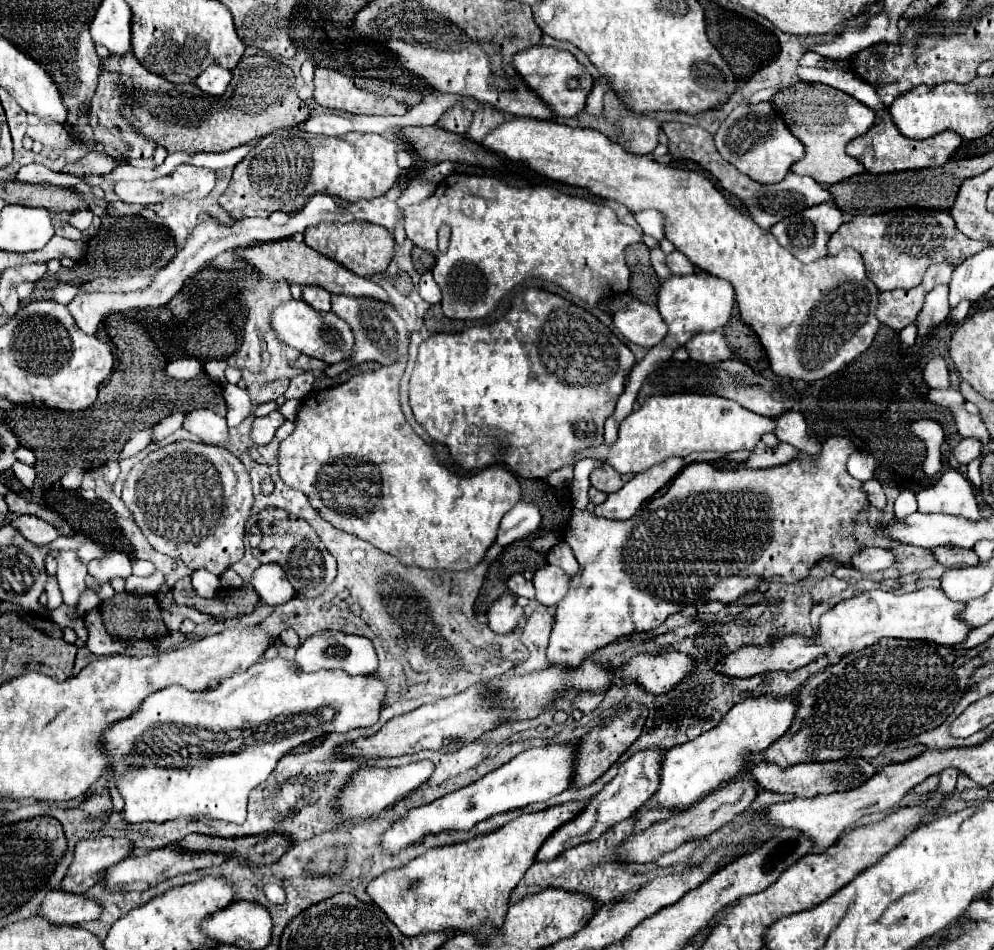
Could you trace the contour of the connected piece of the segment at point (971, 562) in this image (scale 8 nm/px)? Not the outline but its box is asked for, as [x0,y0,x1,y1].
[932,546,978,568]

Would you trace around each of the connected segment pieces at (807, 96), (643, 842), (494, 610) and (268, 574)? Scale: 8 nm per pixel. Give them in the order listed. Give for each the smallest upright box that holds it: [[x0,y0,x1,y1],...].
[[770,82,876,186],[618,770,758,864],[488,592,522,634],[252,564,294,606]]

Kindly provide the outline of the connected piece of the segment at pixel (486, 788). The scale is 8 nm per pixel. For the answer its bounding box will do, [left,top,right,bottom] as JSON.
[382,738,578,852]

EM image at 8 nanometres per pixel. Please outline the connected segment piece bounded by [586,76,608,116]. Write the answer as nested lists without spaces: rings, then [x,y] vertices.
[[[600,76],[600,84],[596,84],[592,88],[592,92],[588,94],[588,102],[586,102],[586,112],[592,114],[592,116],[600,116],[602,114],[602,96],[604,96],[604,90],[608,88],[608,82],[604,76]]]

